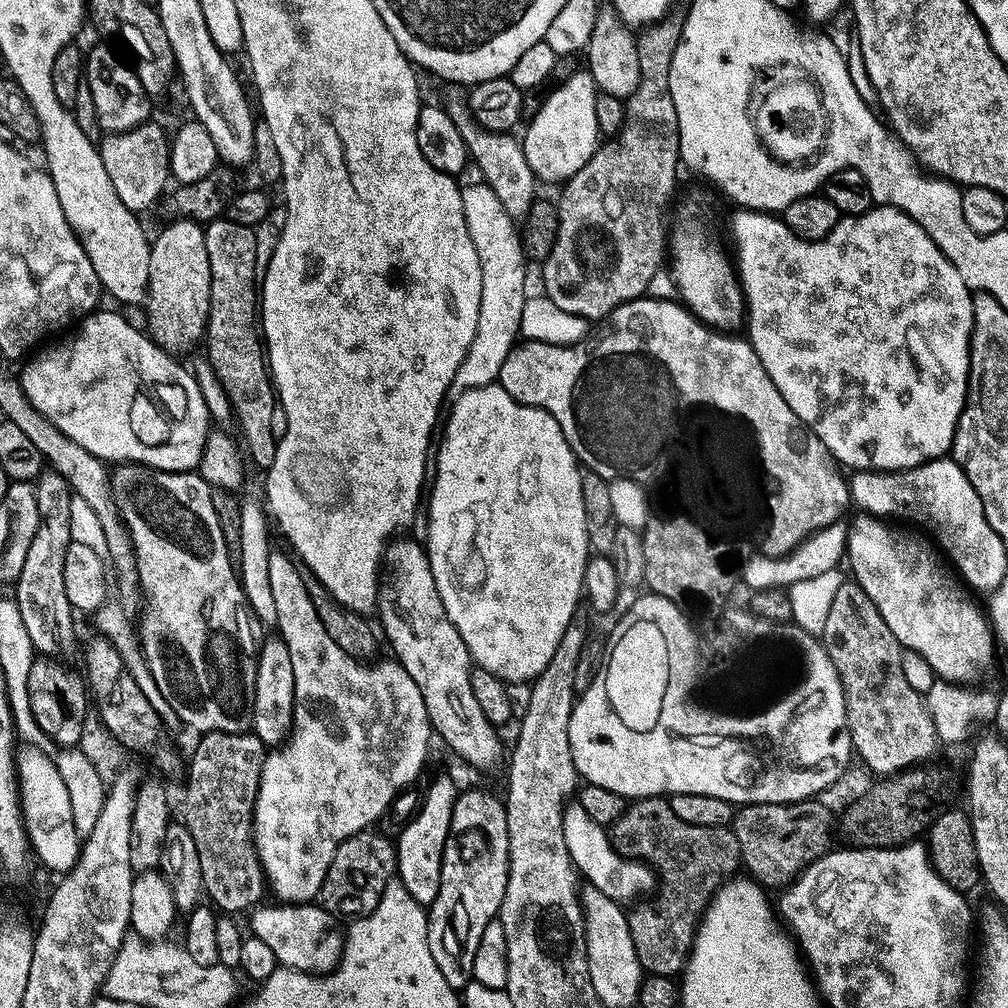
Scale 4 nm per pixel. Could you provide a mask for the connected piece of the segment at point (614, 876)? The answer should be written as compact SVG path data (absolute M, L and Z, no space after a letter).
M578 800L571 801L564 807L563 837L577 873L583 879L585 877L591 887L601 890L602 894L616 903L627 904L638 894L644 894L653 888L655 873L641 861L619 856L609 842L607 829L588 817Z

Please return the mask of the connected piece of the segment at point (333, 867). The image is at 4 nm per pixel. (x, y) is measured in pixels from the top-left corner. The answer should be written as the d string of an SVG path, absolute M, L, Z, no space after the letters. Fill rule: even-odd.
M376 830L356 832L346 838L334 850L334 858L326 870L326 878L320 887L320 907L337 918L368 916L378 906L388 883L396 876L396 845L390 839L379 836Z

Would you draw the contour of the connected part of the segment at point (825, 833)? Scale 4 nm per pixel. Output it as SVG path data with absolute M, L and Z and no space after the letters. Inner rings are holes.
M813 798L793 804L745 804L735 809L730 831L751 879L768 890L783 889L815 860L833 851L834 812L832 816L831 810L820 802Z

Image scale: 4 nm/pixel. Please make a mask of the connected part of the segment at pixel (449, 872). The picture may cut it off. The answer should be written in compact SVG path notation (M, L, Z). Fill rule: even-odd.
M472 788L469 792L461 791L454 802L454 814L450 818L450 834L446 838L446 846L442 854L441 885L438 886L437 897L427 909L428 945L442 978L451 988L463 990L473 983L474 953L478 951L478 942L486 926L500 915L502 898L506 894L508 881L508 855L510 842L506 830L505 801L492 792L483 792L480 788Z

